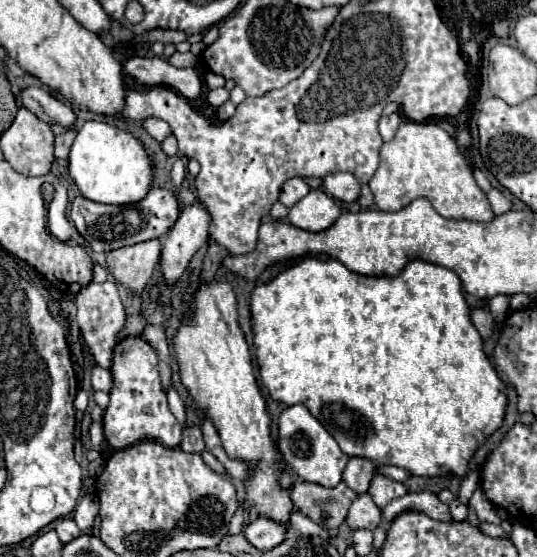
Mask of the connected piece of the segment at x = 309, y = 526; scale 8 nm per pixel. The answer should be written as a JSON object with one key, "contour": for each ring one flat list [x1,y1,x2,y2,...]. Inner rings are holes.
{"contour":[[294,513,294,515,290,517,290,521,292,521,294,529,300,531,302,535,306,535,306,537,322,537,322,539,326,539,326,541,332,539,332,533,330,533,326,527,314,523,312,519,308,519,308,517,302,515,302,513]]}

